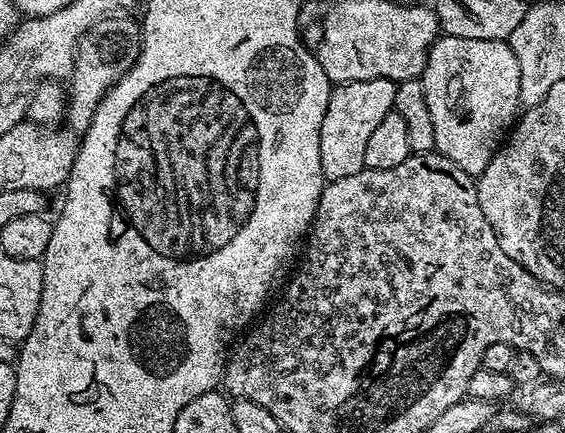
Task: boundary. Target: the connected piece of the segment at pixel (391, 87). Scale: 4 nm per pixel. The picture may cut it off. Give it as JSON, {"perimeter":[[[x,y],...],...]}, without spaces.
{"perimeter":[[[371,78],[339,84],[330,91],[327,114],[323,114],[323,126],[319,130],[319,162],[323,162],[326,181],[351,178],[351,174],[359,174],[365,169],[365,147],[379,122],[393,111],[396,89],[397,84],[392,80]]]}

